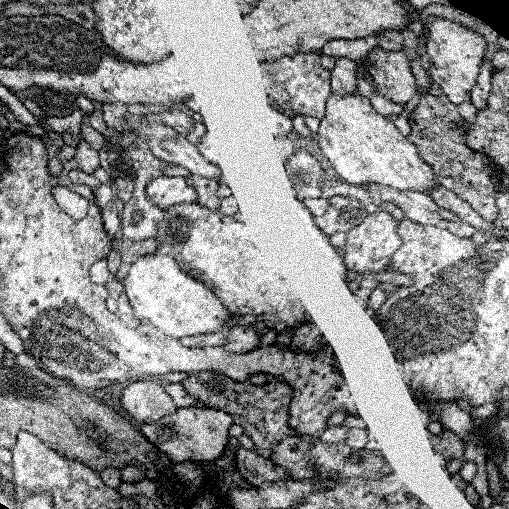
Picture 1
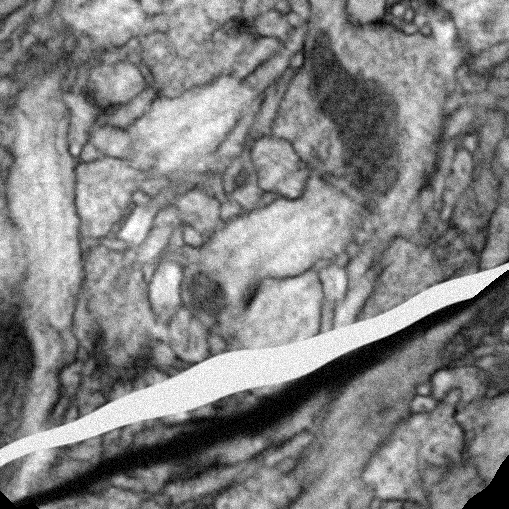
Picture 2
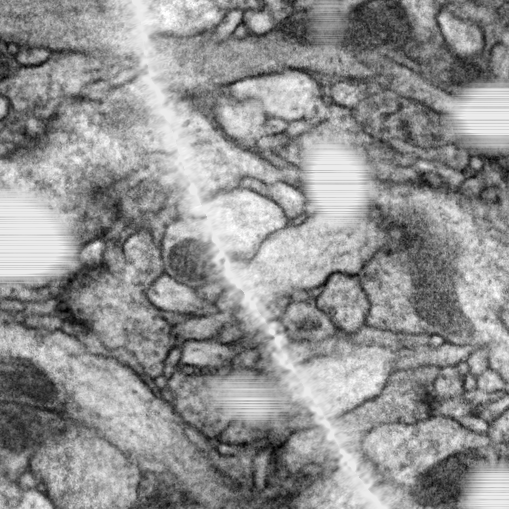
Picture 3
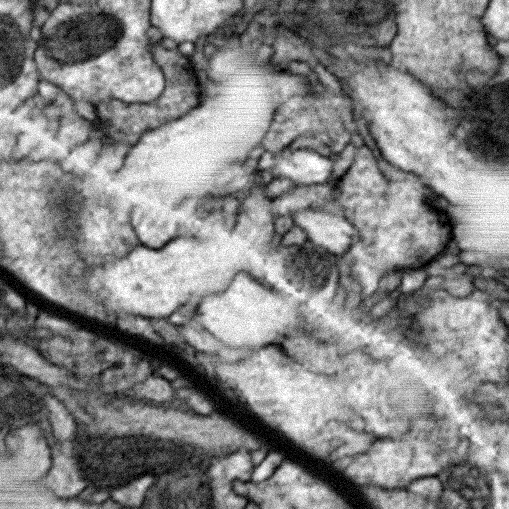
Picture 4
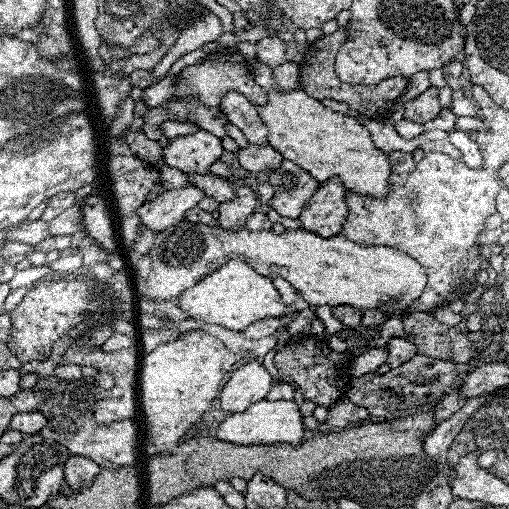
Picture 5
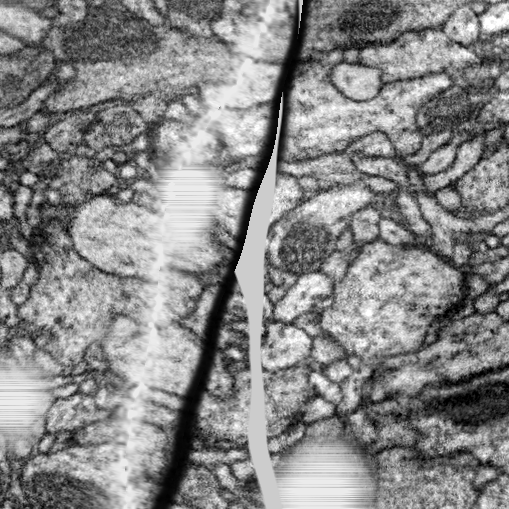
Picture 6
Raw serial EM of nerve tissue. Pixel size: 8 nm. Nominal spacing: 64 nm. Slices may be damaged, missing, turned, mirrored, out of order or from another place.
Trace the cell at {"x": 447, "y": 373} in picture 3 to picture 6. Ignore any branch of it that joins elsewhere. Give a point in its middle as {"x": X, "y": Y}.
{"x": 67, "y": 414}

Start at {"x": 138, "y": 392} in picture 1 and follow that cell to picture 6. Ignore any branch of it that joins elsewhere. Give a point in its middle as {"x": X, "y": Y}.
{"x": 245, "y": 131}

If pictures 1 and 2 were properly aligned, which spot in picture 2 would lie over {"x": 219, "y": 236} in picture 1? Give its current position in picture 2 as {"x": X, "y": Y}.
{"x": 221, "y": 255}

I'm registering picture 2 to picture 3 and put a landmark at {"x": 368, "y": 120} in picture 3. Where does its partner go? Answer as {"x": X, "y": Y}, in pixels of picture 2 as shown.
{"x": 442, "y": 263}

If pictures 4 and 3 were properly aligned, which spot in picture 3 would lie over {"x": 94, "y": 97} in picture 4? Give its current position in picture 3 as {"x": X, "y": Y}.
{"x": 433, "y": 424}

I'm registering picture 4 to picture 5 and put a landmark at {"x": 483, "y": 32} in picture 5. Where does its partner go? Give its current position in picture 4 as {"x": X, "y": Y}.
{"x": 18, "y": 50}

